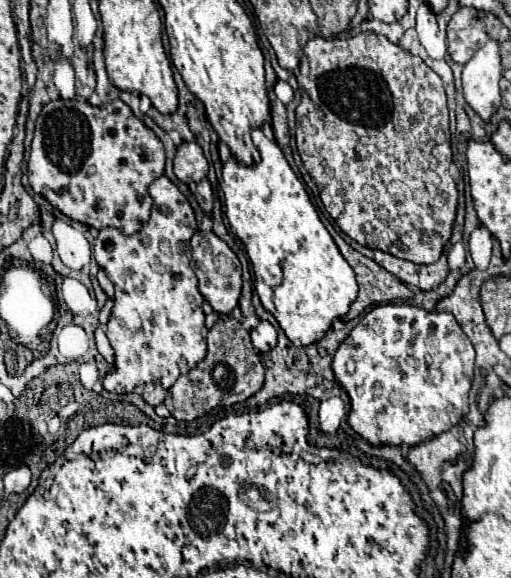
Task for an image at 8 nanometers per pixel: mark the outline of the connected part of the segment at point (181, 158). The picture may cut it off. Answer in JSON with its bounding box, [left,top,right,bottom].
[175,142,207,182]

